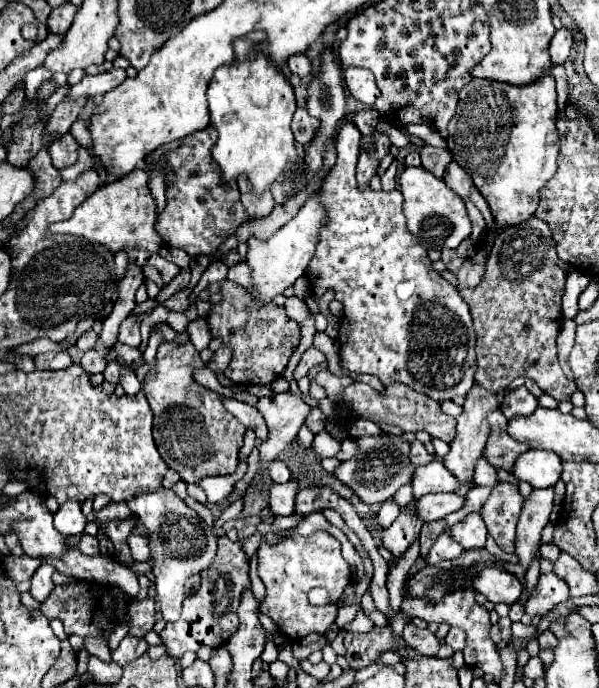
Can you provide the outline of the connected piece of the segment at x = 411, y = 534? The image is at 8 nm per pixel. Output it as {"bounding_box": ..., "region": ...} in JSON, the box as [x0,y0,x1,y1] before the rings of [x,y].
{"bounding_box":[381,501,423,561],"region":[[[411,501],[407,507],[403,507],[399,517],[393,521],[393,525],[383,529],[383,533],[381,533],[383,547],[387,547],[395,555],[393,561],[397,561],[403,555],[403,551],[411,545],[411,541],[419,535],[421,527],[423,527],[421,517],[417,517],[417,513],[413,511],[413,503],[415,501]]]}

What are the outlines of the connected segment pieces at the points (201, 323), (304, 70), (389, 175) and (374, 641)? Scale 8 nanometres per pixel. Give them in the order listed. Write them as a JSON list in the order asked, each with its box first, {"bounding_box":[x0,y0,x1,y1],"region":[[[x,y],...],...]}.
[{"bounding_box":[187,317,210,352],"region":[[[197,317],[187,326],[187,332],[190,334],[191,343],[195,346],[198,352],[207,348],[210,341],[210,331],[205,321],[205,317]]]},{"bounding_box":[287,55,311,79],"region":[[[297,55],[297,57],[291,57],[291,59],[287,61],[287,67],[291,69],[291,73],[299,75],[301,79],[311,75],[311,61],[309,61],[305,55]]]},{"bounding_box":[381,159,397,191],"region":[[[397,159],[391,163],[391,167],[385,171],[385,175],[381,177],[381,185],[385,191],[391,191],[393,187],[397,187],[395,183],[395,173],[397,173]]]},{"bounding_box":[345,625,393,669],"region":[[[389,625],[373,627],[367,633],[347,633],[345,635],[345,659],[353,669],[371,665],[381,651],[393,647],[393,637]]]}]

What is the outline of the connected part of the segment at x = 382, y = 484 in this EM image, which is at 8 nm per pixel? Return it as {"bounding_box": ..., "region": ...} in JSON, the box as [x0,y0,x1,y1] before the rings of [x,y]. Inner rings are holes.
{"bounding_box":[335,435,413,503],"region":[[[395,435],[383,437],[359,437],[359,451],[355,459],[343,461],[335,469],[335,477],[339,477],[345,485],[349,485],[361,501],[365,503],[383,503],[385,499],[393,497],[395,491],[409,483],[413,469],[409,467],[409,443],[397,439]]]}

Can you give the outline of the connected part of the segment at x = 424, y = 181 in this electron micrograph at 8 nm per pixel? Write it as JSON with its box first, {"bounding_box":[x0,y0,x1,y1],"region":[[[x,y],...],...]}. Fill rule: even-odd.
{"bounding_box":[399,167,471,249],"region":[[[405,167],[399,177],[403,193],[403,215],[407,229],[425,249],[455,249],[471,235],[471,221],[461,197],[457,197],[443,179],[437,179],[423,167]]]}

